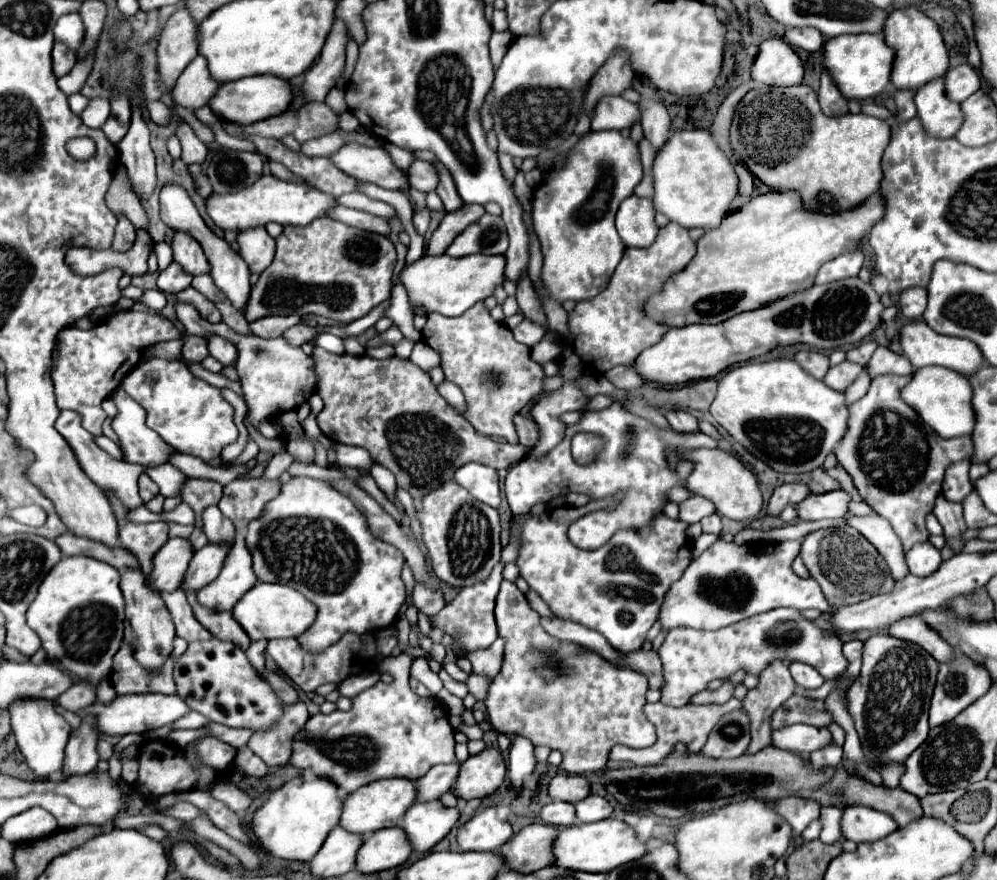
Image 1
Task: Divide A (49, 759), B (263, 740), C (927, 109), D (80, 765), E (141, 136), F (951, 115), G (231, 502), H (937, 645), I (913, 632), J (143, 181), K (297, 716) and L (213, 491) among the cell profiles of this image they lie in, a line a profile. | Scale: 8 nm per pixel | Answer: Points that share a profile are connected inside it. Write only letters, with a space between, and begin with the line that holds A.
A
B K
C F
D
E J
G
H I
L

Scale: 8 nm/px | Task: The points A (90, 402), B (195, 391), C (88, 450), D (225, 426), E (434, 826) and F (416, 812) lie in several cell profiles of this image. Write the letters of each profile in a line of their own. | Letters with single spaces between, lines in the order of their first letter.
A
B D
C
E F

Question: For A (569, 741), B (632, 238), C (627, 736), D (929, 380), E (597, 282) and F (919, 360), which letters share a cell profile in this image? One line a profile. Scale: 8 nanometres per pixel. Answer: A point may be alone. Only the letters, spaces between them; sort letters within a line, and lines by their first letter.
A C
B
D
E
F

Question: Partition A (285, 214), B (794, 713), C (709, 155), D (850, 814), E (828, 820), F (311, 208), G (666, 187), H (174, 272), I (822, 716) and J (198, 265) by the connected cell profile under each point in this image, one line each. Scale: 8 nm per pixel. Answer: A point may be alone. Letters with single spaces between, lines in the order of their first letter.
A F
B I
C G
D
E
H
J

